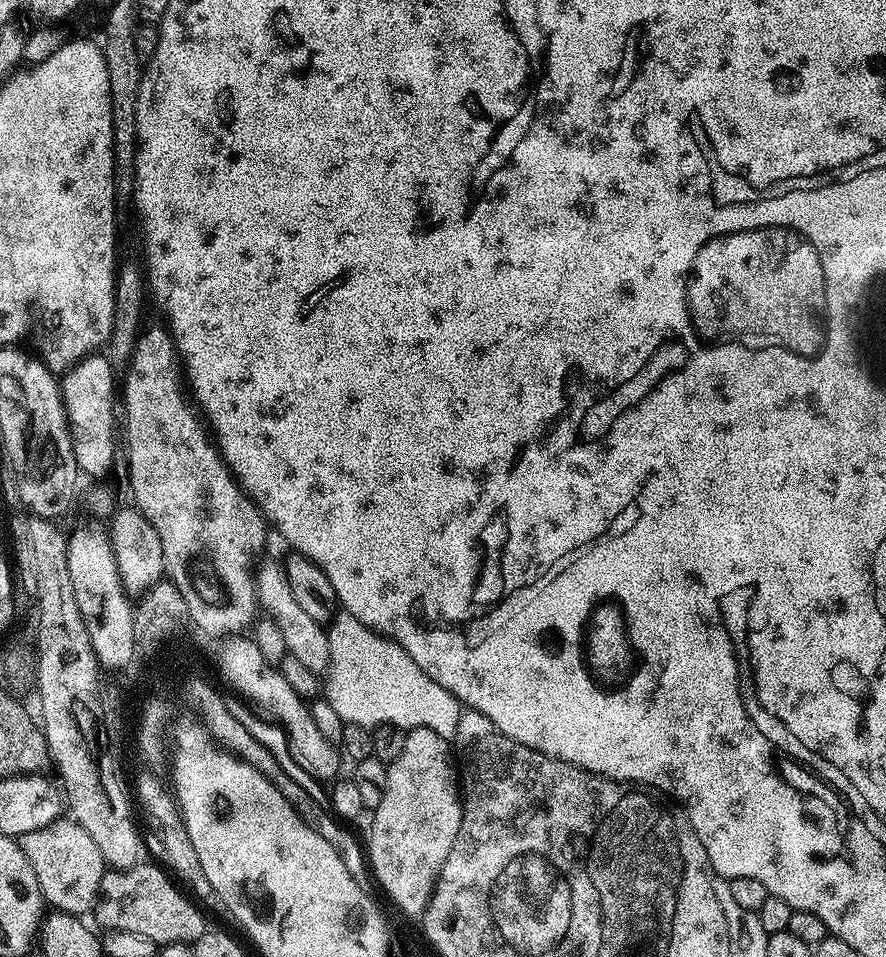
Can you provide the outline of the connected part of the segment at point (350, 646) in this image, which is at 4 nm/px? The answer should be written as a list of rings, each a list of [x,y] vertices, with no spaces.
[[[343,610],[337,611],[334,619],[331,621],[330,627],[327,629],[327,634],[328,645],[330,646],[330,660],[326,673],[326,679],[328,679],[328,681],[323,681],[322,692],[328,704],[332,706],[335,713],[338,714],[338,718],[342,718],[345,724],[361,724],[362,727],[369,730],[375,729],[375,724],[393,724],[394,727],[402,728],[402,730],[409,730],[416,727],[429,727],[430,730],[434,730],[434,733],[440,735],[444,740],[451,741],[462,711],[460,701],[452,697],[446,690],[442,690],[442,686],[438,686],[438,682],[434,682],[429,676],[422,674],[422,670],[418,670],[418,662],[414,662],[414,658],[410,658],[410,654],[406,654],[406,650],[402,650],[402,646],[398,646],[393,640],[387,640],[384,636],[372,632],[365,624],[358,622],[358,618],[354,618]]]

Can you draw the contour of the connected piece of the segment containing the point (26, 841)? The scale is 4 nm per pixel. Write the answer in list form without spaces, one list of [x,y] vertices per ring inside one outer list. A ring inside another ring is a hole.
[[[57,818],[42,830],[30,830],[22,834],[18,837],[18,843],[22,854],[26,854],[30,866],[36,871],[45,905],[58,912],[70,912],[83,917],[84,912],[93,911],[99,897],[106,861],[84,825],[72,818],[64,819]]]

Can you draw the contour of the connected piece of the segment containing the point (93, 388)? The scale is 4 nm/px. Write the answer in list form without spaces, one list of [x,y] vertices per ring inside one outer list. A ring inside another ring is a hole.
[[[93,354],[85,360],[79,360],[74,367],[63,373],[59,381],[60,396],[64,401],[64,412],[71,429],[74,458],[79,471],[86,477],[104,476],[112,466],[114,456],[114,412],[118,410],[118,400],[112,397],[114,392],[114,373],[107,355]]]

